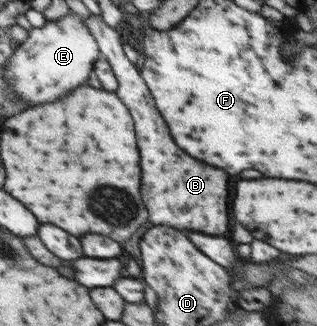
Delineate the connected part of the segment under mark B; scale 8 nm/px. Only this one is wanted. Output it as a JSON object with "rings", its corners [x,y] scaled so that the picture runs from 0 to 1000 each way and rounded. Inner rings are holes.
{"rings":[[[319,49],[259,58],[290,117],[309,132],[322,175],[341,184],[372,248],[372,294],[404,325],[423,387],[429,436],[442,460],[448,509],[448,613],[467,632],[467,678],[489,690],[530,687],[555,706],[615,706],[662,724],[700,724],[719,712],[719,534],[681,521],[631,491],[599,485],[536,423],[530,387],[511,368],[486,319],[467,261],[445,233],[438,199],[423,199],[385,153],[382,107],[347,86]]]}

